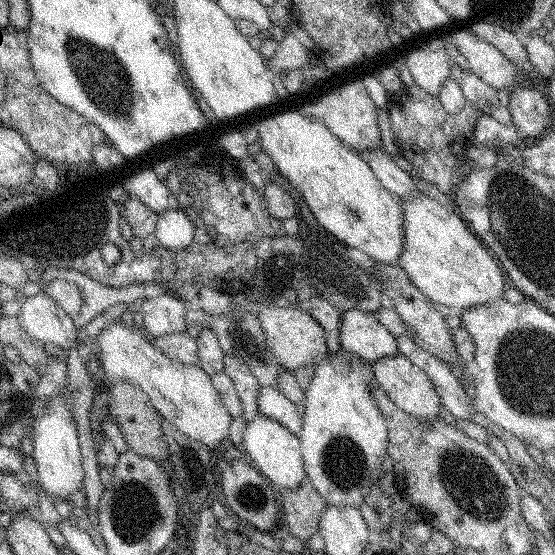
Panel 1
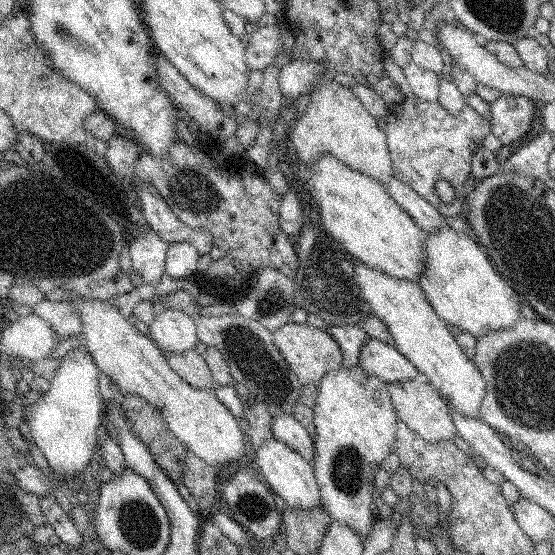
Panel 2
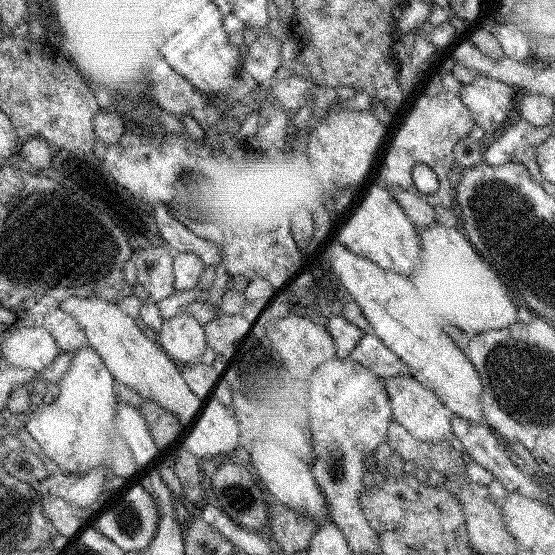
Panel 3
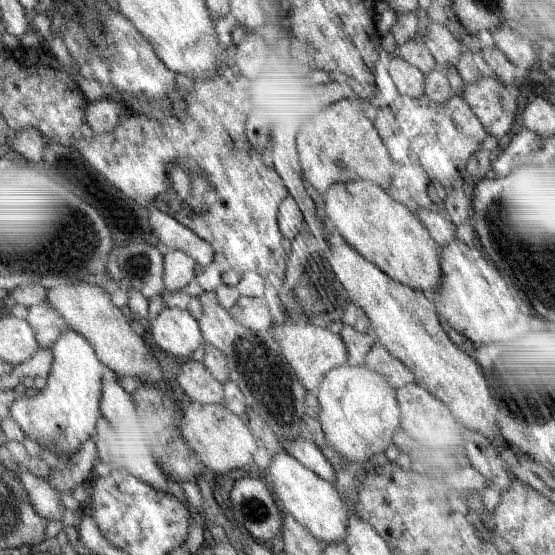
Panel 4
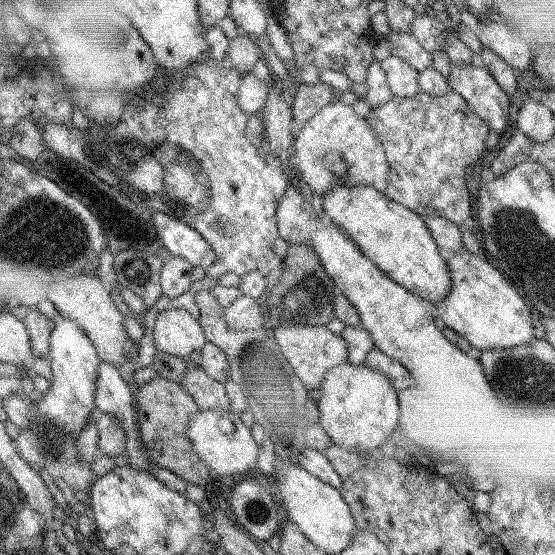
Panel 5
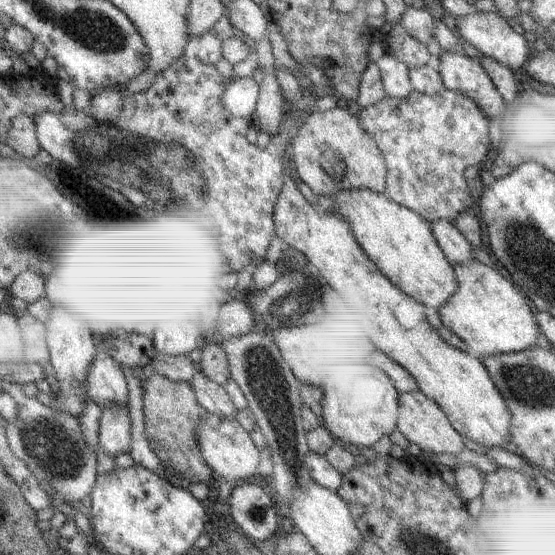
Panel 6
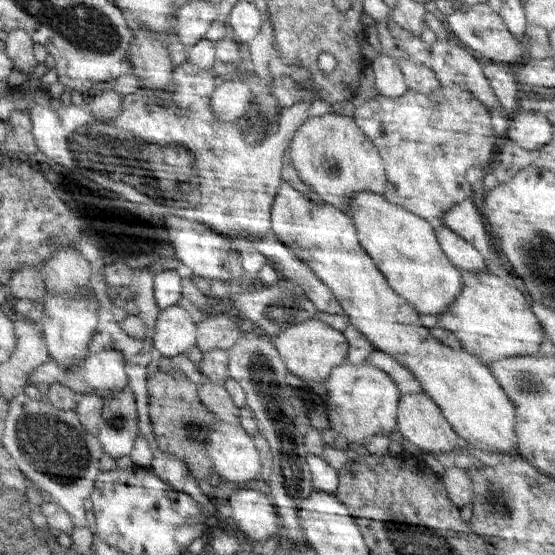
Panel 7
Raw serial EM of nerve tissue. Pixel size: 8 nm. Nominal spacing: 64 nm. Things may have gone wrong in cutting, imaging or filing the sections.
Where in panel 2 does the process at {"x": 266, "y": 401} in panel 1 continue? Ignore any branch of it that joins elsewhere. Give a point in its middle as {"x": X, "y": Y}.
{"x": 288, "y": 430}

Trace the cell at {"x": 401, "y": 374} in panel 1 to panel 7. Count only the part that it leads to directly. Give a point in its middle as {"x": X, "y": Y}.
{"x": 419, "y": 419}

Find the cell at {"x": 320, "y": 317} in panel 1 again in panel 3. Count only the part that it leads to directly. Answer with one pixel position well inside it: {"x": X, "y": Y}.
{"x": 345, "y": 335}

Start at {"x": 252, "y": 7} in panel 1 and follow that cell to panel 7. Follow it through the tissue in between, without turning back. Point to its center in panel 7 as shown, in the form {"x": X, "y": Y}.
{"x": 245, "y": 20}

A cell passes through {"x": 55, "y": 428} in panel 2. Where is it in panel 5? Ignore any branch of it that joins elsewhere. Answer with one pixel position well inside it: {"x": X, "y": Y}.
{"x": 70, "y": 404}

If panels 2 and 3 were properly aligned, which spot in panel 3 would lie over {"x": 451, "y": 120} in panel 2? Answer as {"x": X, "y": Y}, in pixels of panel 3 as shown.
{"x": 435, "y": 107}

